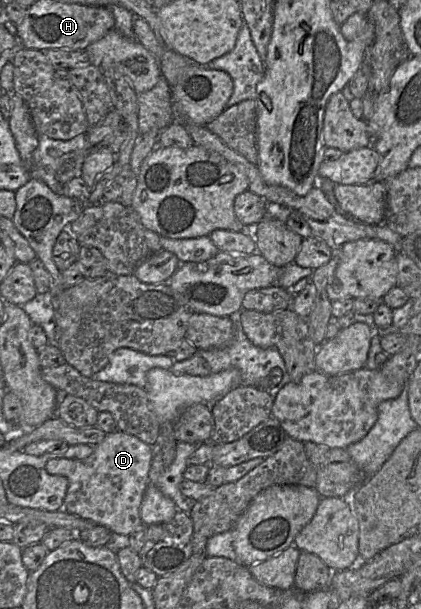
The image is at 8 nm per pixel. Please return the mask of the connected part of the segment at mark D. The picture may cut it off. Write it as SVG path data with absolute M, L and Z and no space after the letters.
M116 428L106 433L88 457L49 459L46 470L50 474L68 478L68 489L61 510L106 527L113 537L126 538L144 525L140 517L140 504L150 484L152 459L153 449L149 444Z

